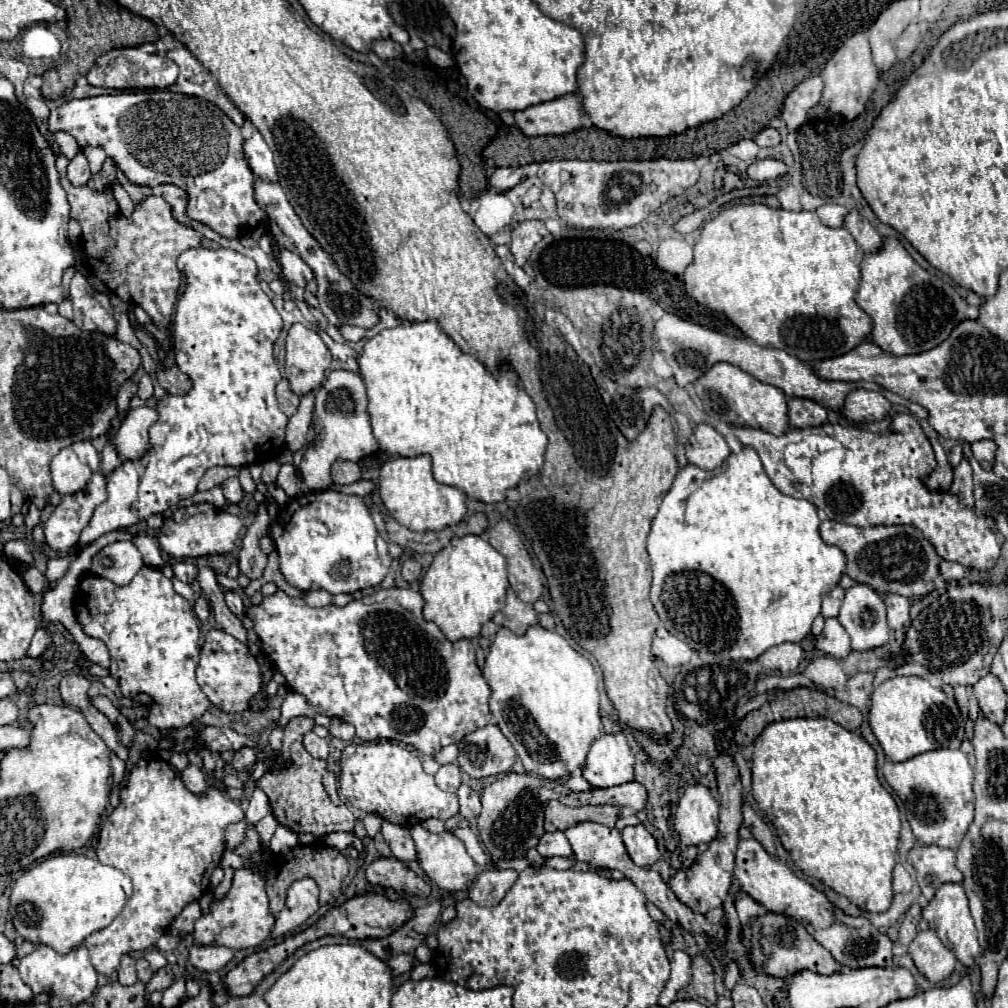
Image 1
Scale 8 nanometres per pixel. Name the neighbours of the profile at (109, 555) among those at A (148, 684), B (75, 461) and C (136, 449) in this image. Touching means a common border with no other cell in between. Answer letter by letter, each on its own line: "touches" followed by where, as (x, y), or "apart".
A: touches (112, 581)
B: apart
C: apart

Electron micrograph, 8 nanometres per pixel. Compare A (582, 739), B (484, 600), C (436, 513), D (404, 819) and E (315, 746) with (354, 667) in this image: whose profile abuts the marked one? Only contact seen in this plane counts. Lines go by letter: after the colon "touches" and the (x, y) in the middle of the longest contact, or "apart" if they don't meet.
A: touches (489, 695)
B: touches (437, 625)
C: apart
D: touches (397, 741)
E: apart

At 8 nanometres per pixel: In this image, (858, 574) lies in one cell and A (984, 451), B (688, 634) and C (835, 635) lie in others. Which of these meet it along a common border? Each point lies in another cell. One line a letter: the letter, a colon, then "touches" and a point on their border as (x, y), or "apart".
A: apart
B: touches (832, 545)
C: apart

